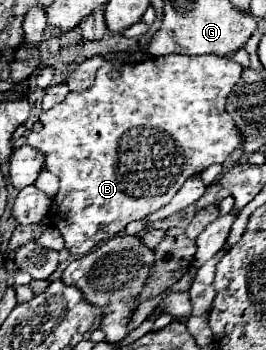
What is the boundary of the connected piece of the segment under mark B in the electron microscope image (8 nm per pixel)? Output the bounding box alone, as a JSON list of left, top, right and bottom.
[26,55,242,255]

